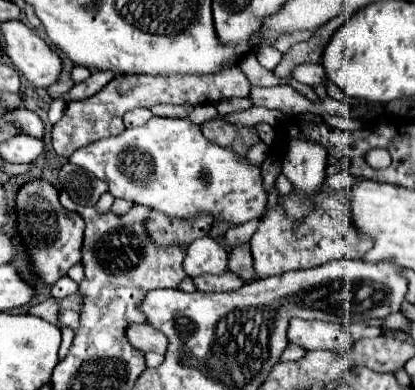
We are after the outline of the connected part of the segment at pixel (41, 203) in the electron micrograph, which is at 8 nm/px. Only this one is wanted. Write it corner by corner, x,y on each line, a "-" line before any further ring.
47,180
25,184
17,194
17,204
21,204
21,212
17,216
19,234
23,234
23,244
31,254
33,270
45,284
55,284
71,266
81,262
83,220
59,204
59,194

